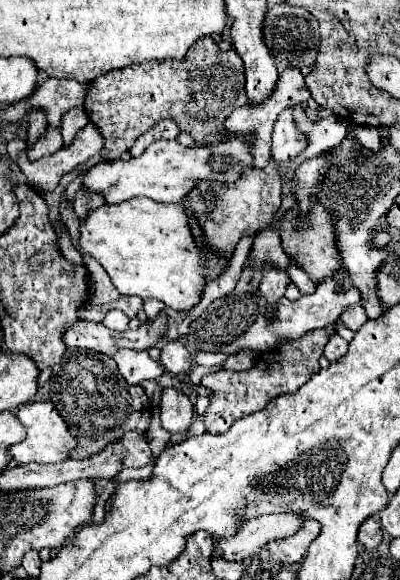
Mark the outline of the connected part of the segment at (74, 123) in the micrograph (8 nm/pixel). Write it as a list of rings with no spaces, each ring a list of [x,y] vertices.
[[[81,107],[77,109],[69,109],[63,117],[61,117],[61,135],[63,135],[63,141],[65,141],[65,147],[71,145],[73,137],[77,135],[79,129],[83,129],[85,125],[89,123],[85,111]]]

